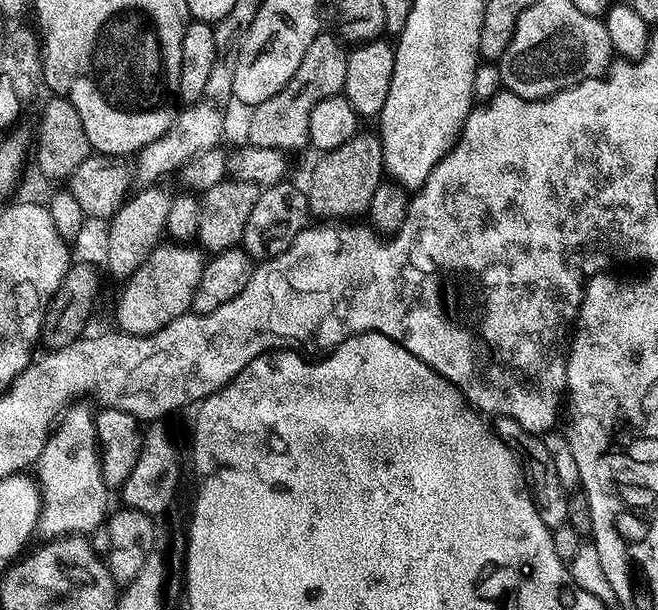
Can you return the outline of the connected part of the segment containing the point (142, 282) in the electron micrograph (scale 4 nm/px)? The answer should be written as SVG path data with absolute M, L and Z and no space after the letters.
M175 242L157 246L146 262L142 262L142 266L123 281L124 293L116 308L119 331L129 332L131 336L149 336L174 322L174 318L185 315L192 307L194 290L198 286L198 278L202 278L205 263L205 253L199 247L181 246Z

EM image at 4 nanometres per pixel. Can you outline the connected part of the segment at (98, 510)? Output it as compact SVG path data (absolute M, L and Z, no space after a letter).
M82 404L69 407L55 425L34 466L40 495L38 532L39 534L41 532L44 538L68 536L71 532L92 532L99 524L101 527L105 523L110 512L110 507L108 508L110 489L101 476L97 448L93 413L88 412Z

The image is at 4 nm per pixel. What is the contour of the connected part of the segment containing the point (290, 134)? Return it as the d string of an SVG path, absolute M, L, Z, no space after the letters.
M335 35L316 36L314 42L310 42L310 50L306 50L306 55L302 57L298 70L294 70L294 78L290 78L290 82L286 82L286 86L282 86L282 90L278 90L274 98L266 98L266 102L251 109L248 143L260 148L276 148L283 154L296 152L299 148L307 149L310 110L314 110L314 106L322 102L322 98L343 93L347 61L345 45Z

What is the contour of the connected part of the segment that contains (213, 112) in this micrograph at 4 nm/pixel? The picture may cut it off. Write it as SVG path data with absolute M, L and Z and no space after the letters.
M204 92L202 98L197 100L195 104L189 104L181 107L181 112L177 111L172 117L172 125L166 130L166 134L162 134L154 142L150 142L145 148L135 153L136 168L134 164L134 180L140 186L152 186L157 183L159 176L168 176L179 173L180 167L186 162L190 162L190 158L194 158L194 154L205 152L211 148L217 147L221 143L223 128L222 120L225 117L226 104L228 100L224 96L216 96L216 92Z

